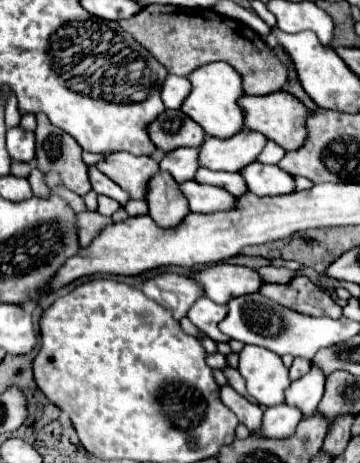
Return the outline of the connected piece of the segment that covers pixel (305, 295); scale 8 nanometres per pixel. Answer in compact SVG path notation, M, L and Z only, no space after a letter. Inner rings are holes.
M297 275L287 285L265 283L259 291L267 299L271 299L271 301L275 301L279 305L285 305L289 309L295 309L299 313L305 313L305 315L313 315L313 317L327 315L331 319L339 319L341 317L341 307L329 297L329 293L321 291L319 287L315 287L303 275Z

